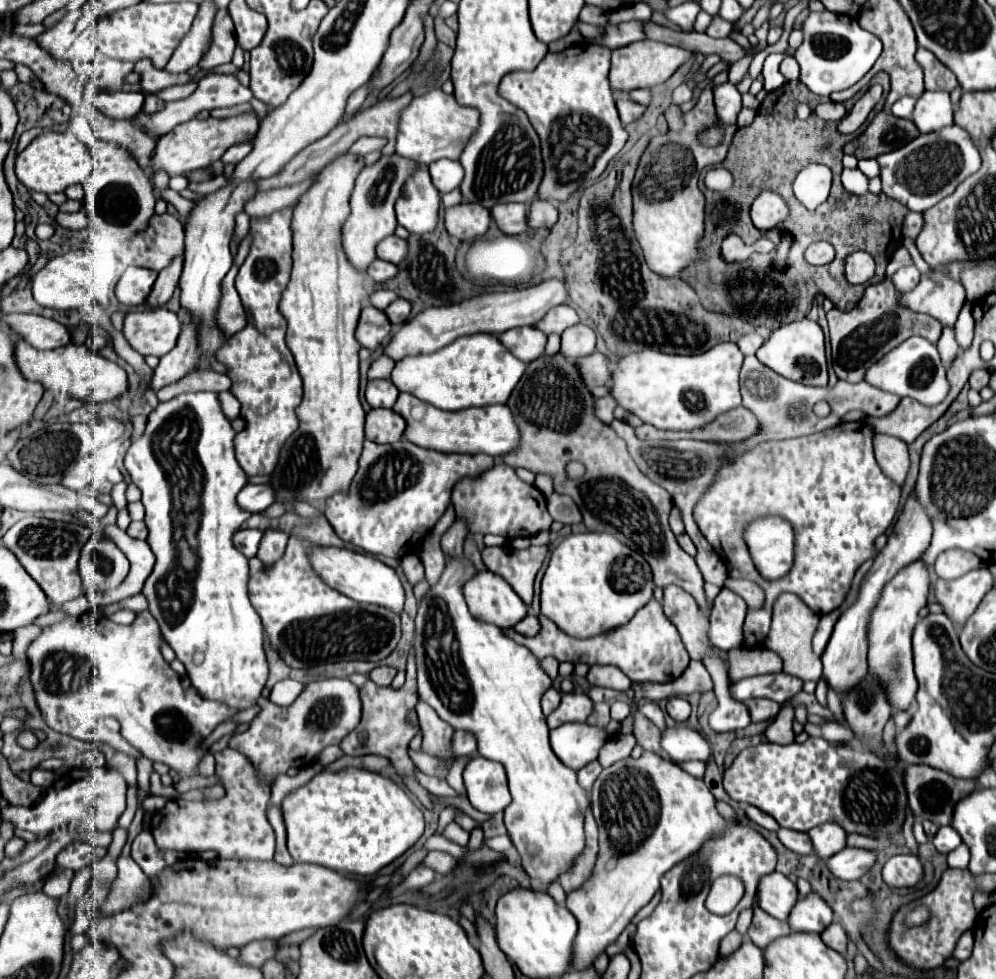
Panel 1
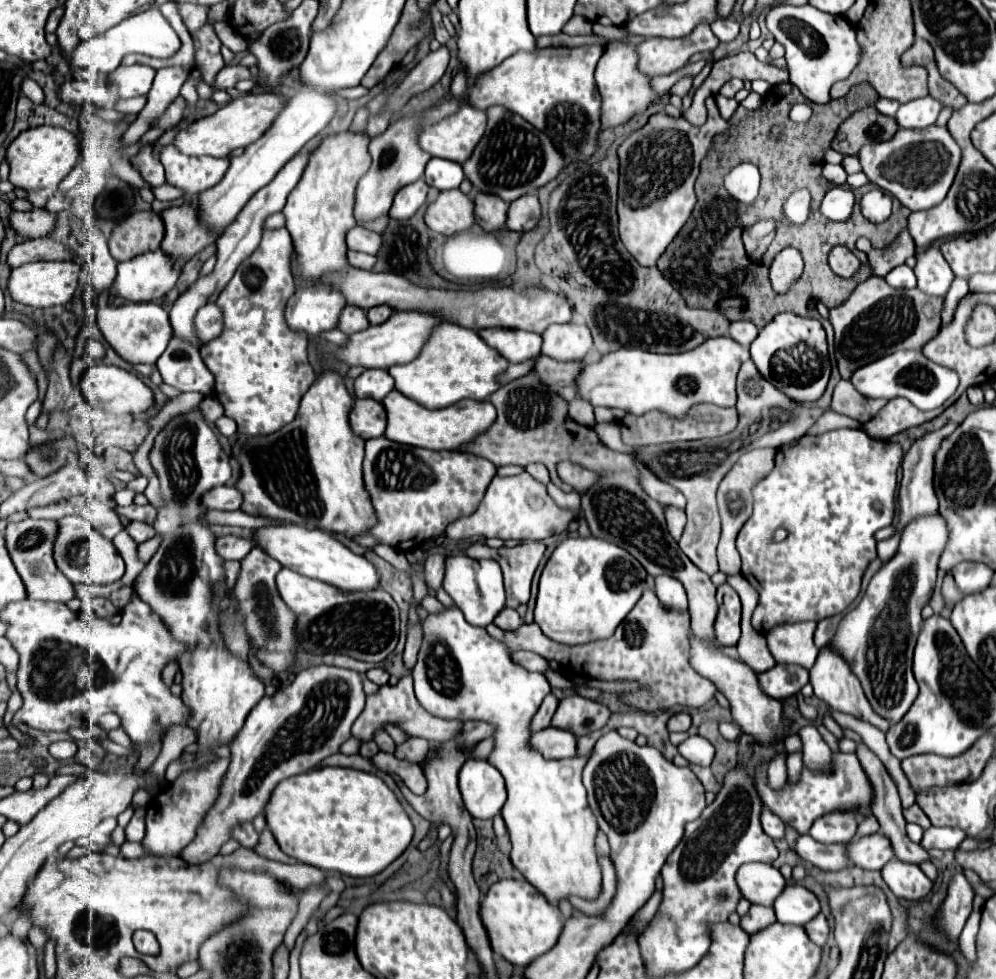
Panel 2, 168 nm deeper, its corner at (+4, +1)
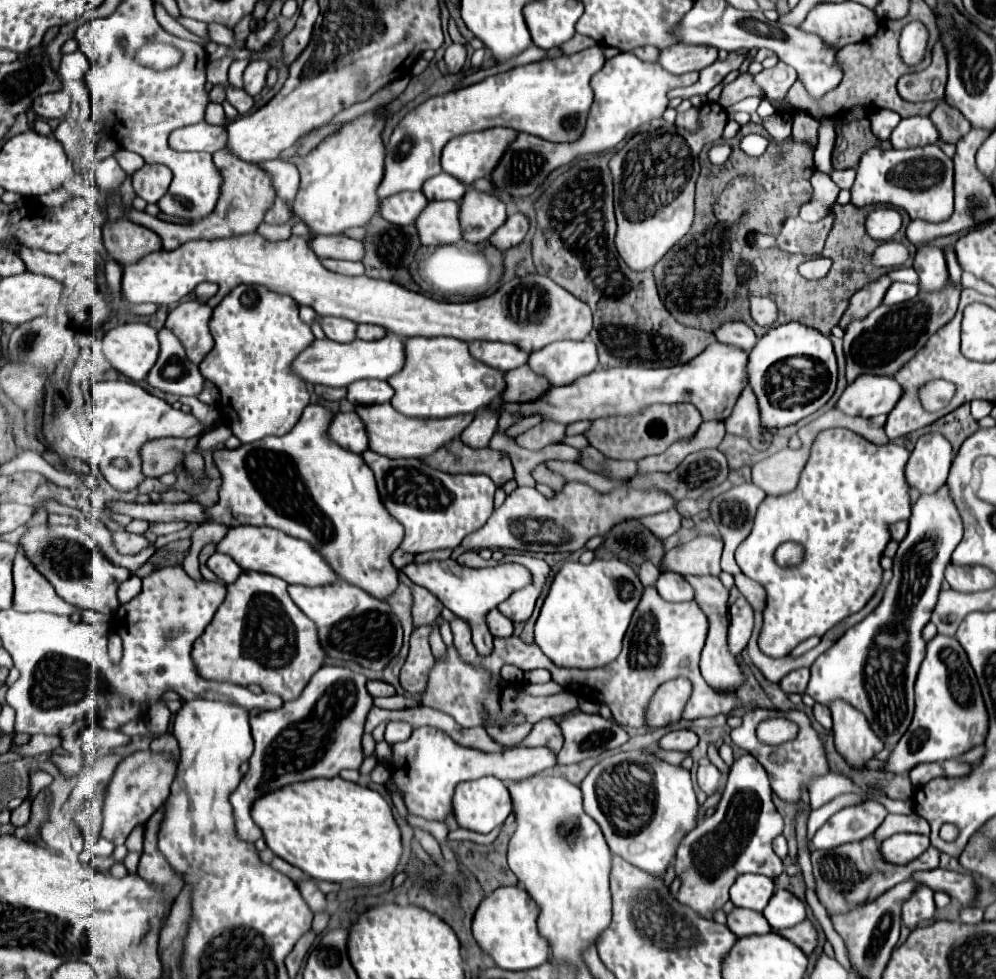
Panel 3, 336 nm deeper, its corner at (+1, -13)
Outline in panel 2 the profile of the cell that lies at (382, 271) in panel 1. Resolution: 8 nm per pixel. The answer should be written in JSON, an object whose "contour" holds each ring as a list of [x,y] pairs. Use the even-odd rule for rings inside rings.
{"contour":[[[349,250],[349,252],[347,252],[347,262],[349,262],[351,266],[355,266],[355,268],[371,270],[371,268],[375,266],[377,258],[371,256],[371,254],[363,254],[363,252],[353,252],[353,250]]]}

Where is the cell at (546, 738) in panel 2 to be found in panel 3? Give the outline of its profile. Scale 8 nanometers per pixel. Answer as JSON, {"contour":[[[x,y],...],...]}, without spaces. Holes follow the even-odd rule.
{"contour":[[[422,726],[412,732],[406,742],[398,742],[392,746],[394,760],[390,764],[396,786],[404,794],[406,808],[412,814],[418,814],[426,820],[446,818],[446,810],[452,810],[452,796],[458,782],[474,780],[482,776],[494,776],[502,782],[524,780],[534,774],[540,774],[558,764],[556,752],[550,748],[508,748],[500,754],[486,754],[472,748],[462,748],[454,740],[446,738],[440,730]]]}

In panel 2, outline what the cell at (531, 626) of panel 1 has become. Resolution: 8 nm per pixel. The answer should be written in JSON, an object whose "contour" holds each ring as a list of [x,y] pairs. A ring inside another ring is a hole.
{"contour":[[[503,608],[503,612],[499,612],[499,616],[495,616],[493,624],[499,626],[499,628],[503,628],[503,630],[515,630],[515,628],[519,628],[523,624],[523,620],[519,618],[517,610]]]}

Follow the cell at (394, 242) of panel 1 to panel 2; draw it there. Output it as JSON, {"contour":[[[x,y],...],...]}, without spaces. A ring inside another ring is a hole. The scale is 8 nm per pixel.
{"contour":[[[353,226],[347,232],[345,242],[347,242],[349,250],[359,250],[359,252],[367,252],[367,254],[377,254],[381,248],[379,234],[371,232],[367,228],[359,228],[359,226]]]}

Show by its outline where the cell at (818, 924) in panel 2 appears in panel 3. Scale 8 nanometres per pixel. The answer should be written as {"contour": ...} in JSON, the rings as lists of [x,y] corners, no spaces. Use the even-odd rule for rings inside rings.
{"contour":[[[810,920],[802,922],[802,924],[798,924],[798,926],[790,928],[790,930],[780,930],[778,934],[786,936],[790,942],[798,944],[798,948],[802,948],[808,956],[810,956],[810,954],[816,950],[816,946],[818,946],[818,930],[814,928],[814,924],[812,924]]]}

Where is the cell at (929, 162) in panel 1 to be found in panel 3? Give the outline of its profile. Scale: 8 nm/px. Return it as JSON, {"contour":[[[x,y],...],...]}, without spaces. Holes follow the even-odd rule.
{"contour":[[[938,144],[908,150],[870,148],[856,168],[852,204],[890,204],[906,210],[912,220],[944,222],[954,212],[954,162]]]}

